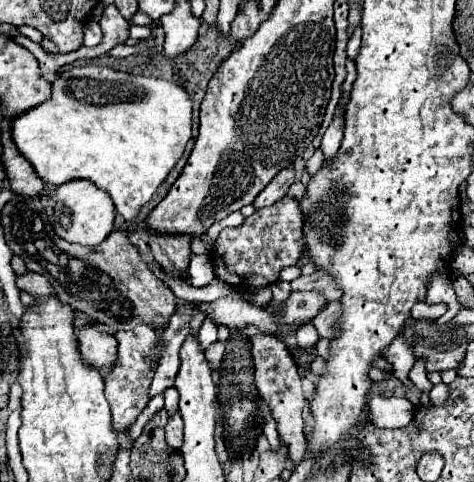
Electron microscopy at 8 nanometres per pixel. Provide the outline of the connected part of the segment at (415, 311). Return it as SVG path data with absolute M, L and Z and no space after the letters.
M416 302L412 306L412 316L414 318L440 318L446 312L446 304L426 304L426 302Z

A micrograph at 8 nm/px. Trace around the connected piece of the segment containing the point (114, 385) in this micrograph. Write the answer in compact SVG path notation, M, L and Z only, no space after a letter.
M138 324L134 332L118 332L118 362L116 366L104 374L104 384L106 384L106 400L112 410L112 422L118 432L122 432L130 422L136 420L136 416L144 410L146 402L150 400L148 388L154 378L154 372L158 368L158 362L154 362L152 348L156 346L158 338L154 330L148 330L144 324Z

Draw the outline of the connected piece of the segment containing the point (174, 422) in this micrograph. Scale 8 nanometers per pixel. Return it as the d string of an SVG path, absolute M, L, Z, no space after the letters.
M176 414L168 420L168 424L166 424L166 442L168 442L170 448L180 450L180 446L182 446L182 418L180 418L180 414Z

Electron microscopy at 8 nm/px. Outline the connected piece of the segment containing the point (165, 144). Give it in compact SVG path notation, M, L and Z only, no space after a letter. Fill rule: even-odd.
M66 66L66 72L60 74L60 78L52 84L52 98L44 102L44 106L38 106L18 118L14 118L14 124L12 124L12 138L18 146L18 150L24 154L24 158L34 166L34 170L38 172L38 176L50 184L50 186L60 186L60 184L66 184L70 180L90 180L94 182L100 190L108 192L114 200L116 212L120 216L124 216L124 220L127 225L131 225L135 221L136 214L140 212L140 209L152 196L154 192L158 190L158 186L166 180L166 176L170 174L170 170L174 168L174 164L180 160L180 156L184 154L184 148L186 148L186 142L192 138L192 100L188 96L188 92L178 86L176 82L168 82L168 80L162 80L162 78L146 78L146 76L132 76L132 74L126 74L126 72L116 72L112 68L100 68L100 66L80 66L80 68L74 68L74 66Z

